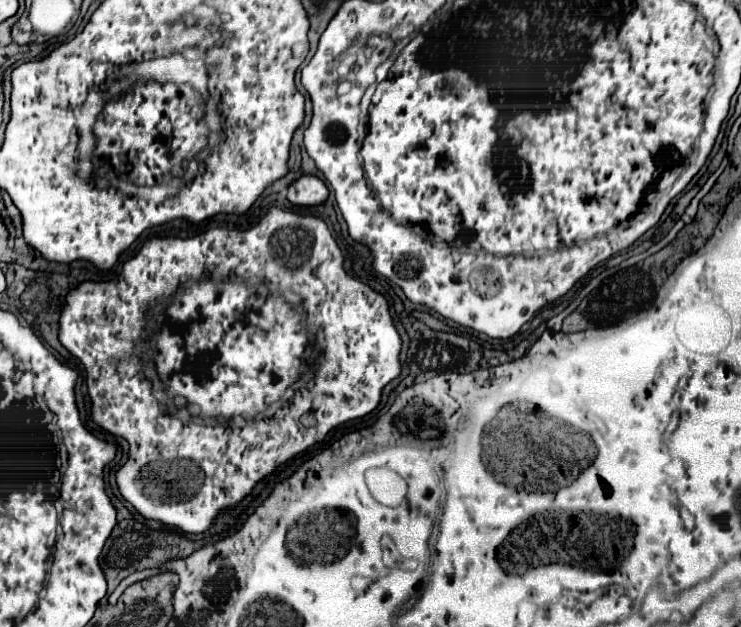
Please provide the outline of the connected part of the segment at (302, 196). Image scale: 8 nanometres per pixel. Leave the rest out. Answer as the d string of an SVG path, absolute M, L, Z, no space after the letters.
M305 174L289 184L287 200L295 206L315 206L327 198L327 186L313 174Z

